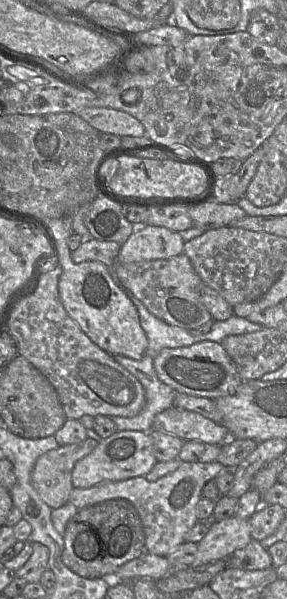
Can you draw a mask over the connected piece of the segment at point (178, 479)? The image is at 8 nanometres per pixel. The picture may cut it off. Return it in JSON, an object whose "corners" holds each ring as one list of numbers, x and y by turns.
{"corners":[[215,461,181,462,179,467,157,481,150,482,145,477,135,477,120,481,102,481,89,488,73,488,69,503,78,509,92,506,110,499,126,499,136,508,145,531,148,553,167,556,185,542,186,534,198,522,196,506,203,486,226,469]]}

